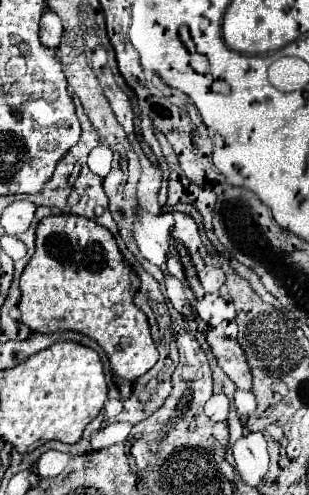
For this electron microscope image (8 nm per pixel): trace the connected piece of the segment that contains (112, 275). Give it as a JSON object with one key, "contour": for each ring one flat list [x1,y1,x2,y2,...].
{"contour":[[73,214,47,216,37,226,35,254,21,276,21,302,19,302,21,322,29,326,31,332,53,334,53,332,73,330,89,336,105,350,111,370,125,382,133,384,139,376,143,376,155,366,159,354,149,334,147,316,133,304,129,272,131,268,129,264,125,264,125,258,119,252,117,242,107,228,83,216,73,216]]}

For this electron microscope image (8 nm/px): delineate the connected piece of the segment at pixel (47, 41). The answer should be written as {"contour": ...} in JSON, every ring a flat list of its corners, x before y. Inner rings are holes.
{"contour":[[47,10,41,18,41,30,39,30,41,44,47,48,57,48,61,42,61,34,63,34,63,26,61,26,59,16,55,12]]}

